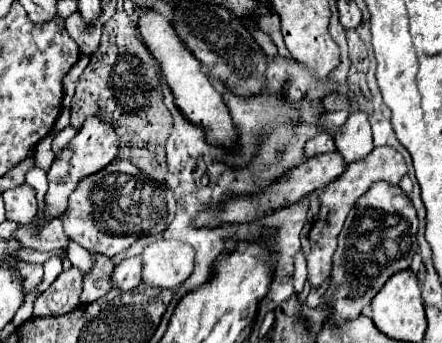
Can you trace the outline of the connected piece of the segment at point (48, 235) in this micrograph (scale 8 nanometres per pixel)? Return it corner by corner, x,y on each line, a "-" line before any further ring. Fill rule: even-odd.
59,219
47,221
43,229
37,231
37,235
31,233
31,225
21,225
17,231
17,239
23,247
31,247
37,251
67,249
67,241
69,241
69,237
63,231
63,223

